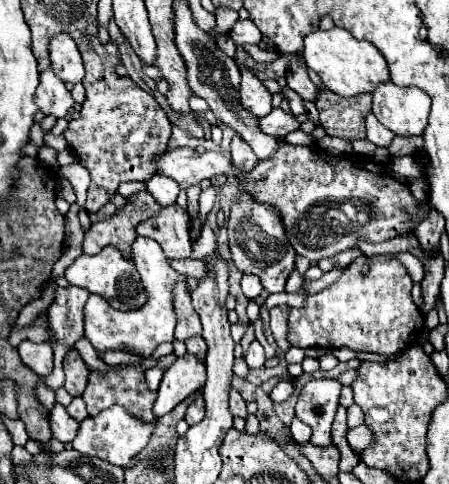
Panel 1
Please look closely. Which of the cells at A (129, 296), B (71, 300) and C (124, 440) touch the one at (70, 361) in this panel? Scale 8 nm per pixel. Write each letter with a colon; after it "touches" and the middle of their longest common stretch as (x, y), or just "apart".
A: apart
B: touches (63, 368)
C: apart

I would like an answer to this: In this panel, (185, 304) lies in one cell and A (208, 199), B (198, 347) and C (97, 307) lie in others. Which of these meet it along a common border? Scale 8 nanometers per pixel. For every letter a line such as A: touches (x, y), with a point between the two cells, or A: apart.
A: apart
B: touches (192, 336)
C: touches (172, 306)

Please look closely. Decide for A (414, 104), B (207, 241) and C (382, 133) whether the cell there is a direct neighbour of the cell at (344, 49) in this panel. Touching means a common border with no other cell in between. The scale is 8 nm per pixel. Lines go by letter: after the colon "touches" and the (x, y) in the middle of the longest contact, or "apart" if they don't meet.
A: touches (379, 85)
B: apart
C: apart

